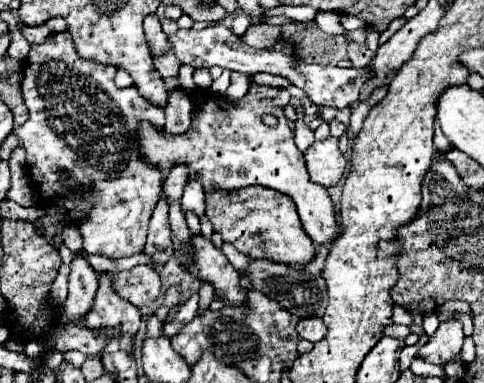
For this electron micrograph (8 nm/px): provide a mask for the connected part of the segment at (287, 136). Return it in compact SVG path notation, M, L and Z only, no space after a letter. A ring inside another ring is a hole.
M251 84L249 92L241 100L219 98L217 102L221 104L221 110L197 110L197 100L201 98L197 96L193 98L195 108L191 112L191 128L187 132L169 134L143 120L137 126L137 148L141 158L157 166L163 176L167 176L177 164L189 168L189 180L201 182L205 194L213 190L239 190L251 184L287 194L293 198L303 228L311 240L329 246L329 240L333 240L339 230L339 226L335 226L333 202L323 186L309 180L303 154L293 142L289 120L285 118L283 108L273 104L273 96L279 96L279 92L281 88ZM263 114L275 114L279 118L277 128L267 128L261 122Z

